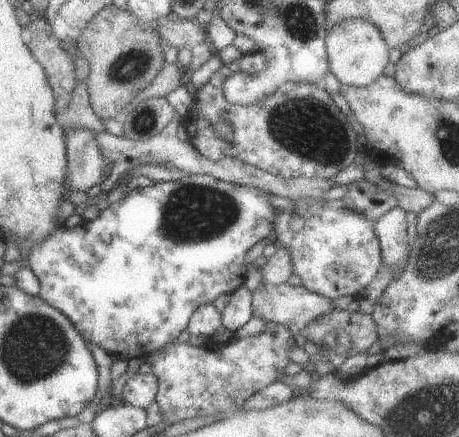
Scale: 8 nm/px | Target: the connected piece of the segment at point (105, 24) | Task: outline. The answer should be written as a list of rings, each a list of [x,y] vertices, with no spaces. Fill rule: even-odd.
[[[112,3],[94,14],[88,26],[82,30],[76,40],[75,58],[84,58],[89,64],[86,86],[89,102],[98,118],[122,118],[125,108],[136,96],[156,78],[156,75],[166,65],[164,61],[165,45],[160,46],[160,36],[149,23],[141,21],[131,12],[121,10]]]

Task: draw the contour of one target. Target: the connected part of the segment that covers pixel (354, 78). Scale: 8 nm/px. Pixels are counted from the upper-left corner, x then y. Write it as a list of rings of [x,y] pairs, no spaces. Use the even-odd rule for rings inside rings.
[[[342,20],[336,26],[330,26],[326,32],[326,50],[330,72],[340,84],[346,86],[368,86],[382,75],[389,63],[389,46],[380,30],[366,20]]]

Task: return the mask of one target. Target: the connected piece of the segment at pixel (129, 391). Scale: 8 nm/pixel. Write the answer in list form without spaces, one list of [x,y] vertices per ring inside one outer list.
[[[138,373],[132,375],[130,379],[126,381],[120,395],[120,401],[146,409],[154,402],[158,388],[159,380],[155,374]]]

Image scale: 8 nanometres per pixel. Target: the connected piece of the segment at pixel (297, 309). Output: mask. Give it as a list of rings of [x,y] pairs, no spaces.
[[[260,283],[252,293],[252,314],[264,322],[278,322],[286,328],[290,328],[297,336],[300,330],[316,320],[316,316],[322,316],[324,312],[334,309],[335,306],[329,298],[318,293],[313,293],[304,287],[295,287],[290,283],[278,285]]]

